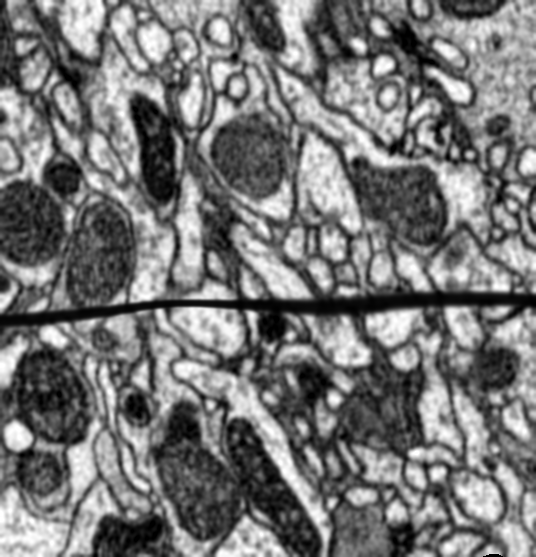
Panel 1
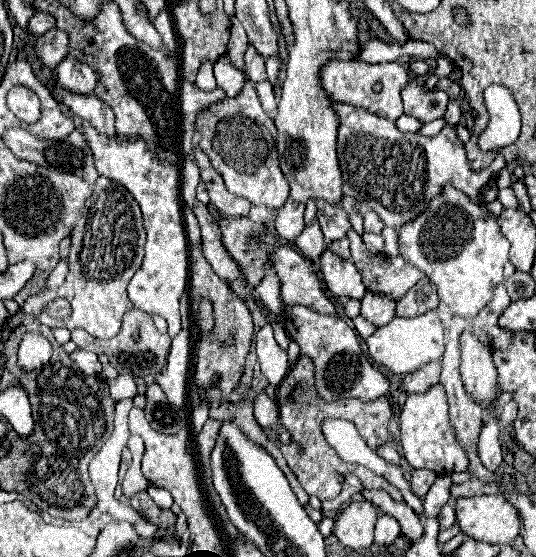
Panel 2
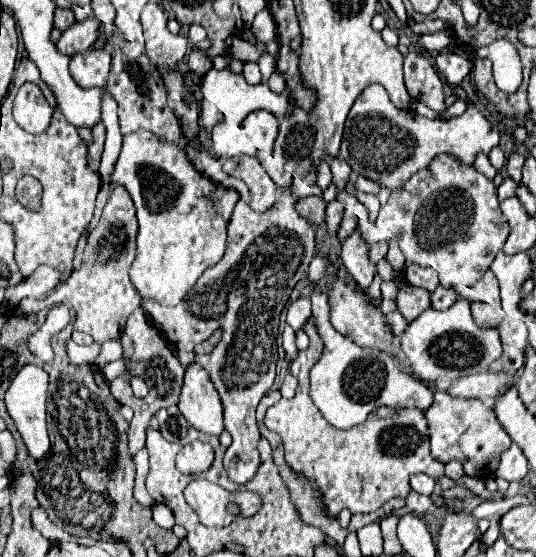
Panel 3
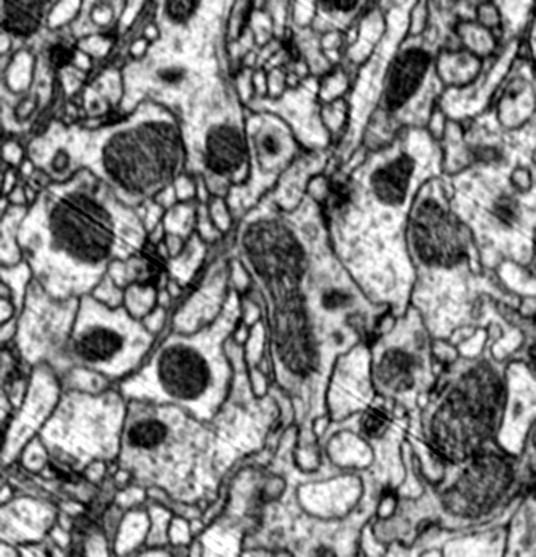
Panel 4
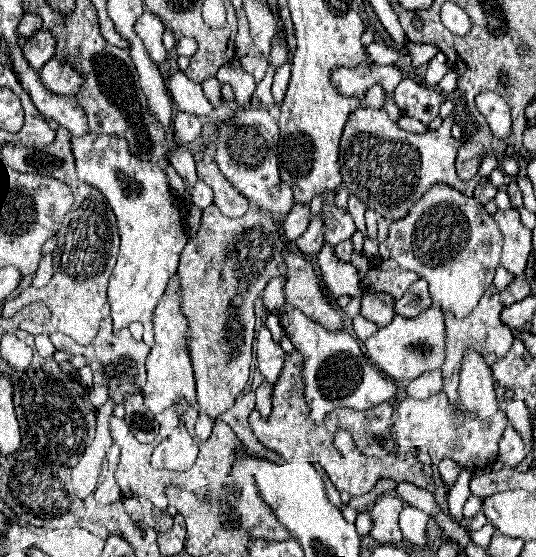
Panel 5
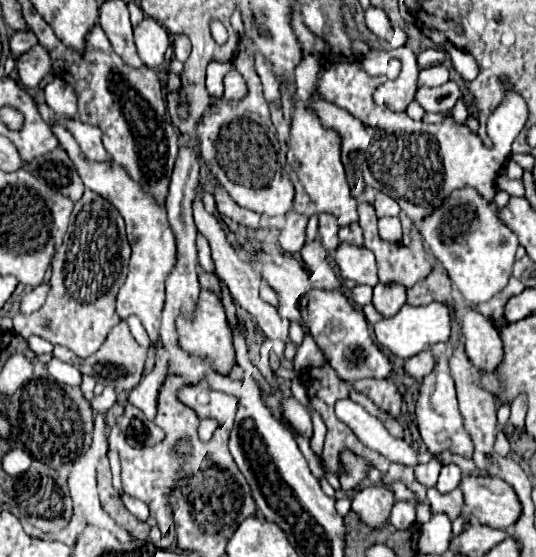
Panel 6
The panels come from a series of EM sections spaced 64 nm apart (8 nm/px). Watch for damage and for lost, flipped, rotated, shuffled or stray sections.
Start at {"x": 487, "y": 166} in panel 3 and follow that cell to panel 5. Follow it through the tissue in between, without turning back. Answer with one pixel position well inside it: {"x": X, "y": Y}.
{"x": 485, "y": 192}

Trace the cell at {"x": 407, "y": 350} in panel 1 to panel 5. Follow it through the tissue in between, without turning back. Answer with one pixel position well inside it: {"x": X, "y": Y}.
{"x": 427, "y": 386}

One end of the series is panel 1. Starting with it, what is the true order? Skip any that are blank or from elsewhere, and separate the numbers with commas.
1, 6, 2, 5, 4, 3

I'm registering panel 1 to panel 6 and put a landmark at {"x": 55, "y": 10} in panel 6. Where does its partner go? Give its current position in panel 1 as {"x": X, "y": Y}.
{"x": 61, "y": 8}

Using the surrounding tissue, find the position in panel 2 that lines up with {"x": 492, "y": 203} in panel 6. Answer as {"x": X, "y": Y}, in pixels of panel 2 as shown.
{"x": 482, "y": 217}

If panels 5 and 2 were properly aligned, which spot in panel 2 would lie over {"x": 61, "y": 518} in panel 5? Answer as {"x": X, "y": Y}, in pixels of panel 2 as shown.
{"x": 84, "y": 511}

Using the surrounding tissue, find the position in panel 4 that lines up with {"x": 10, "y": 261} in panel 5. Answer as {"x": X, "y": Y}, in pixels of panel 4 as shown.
{"x": 512, "y": 256}

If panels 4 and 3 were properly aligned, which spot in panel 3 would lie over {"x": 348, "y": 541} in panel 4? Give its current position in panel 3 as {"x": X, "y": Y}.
{"x": 198, "y": 548}

